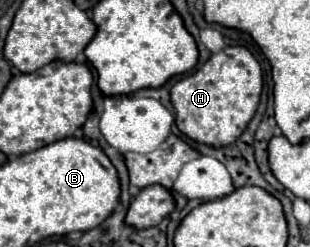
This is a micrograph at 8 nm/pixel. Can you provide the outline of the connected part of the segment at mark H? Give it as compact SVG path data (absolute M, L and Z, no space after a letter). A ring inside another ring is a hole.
M225 47L213 53L209 61L179 79L171 89L171 103L175 109L177 129L197 141L211 147L225 147L239 139L243 125L247 127L257 111L263 89L263 75L257 59L245 47Z

